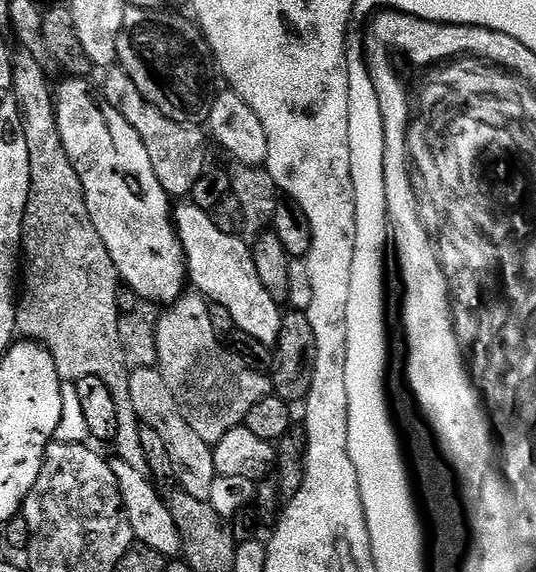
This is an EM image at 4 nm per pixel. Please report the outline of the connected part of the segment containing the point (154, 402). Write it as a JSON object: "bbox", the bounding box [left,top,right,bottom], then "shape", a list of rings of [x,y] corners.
{"bbox":[129,367,215,500],"shape":[[[155,367],[134,368],[130,372],[129,397],[133,401],[133,409],[137,413],[142,424],[147,424],[158,431],[169,455],[174,457],[176,480],[182,490],[187,491],[193,497],[209,500],[209,489],[213,489],[215,480],[215,452],[212,444],[183,443],[183,439],[191,439],[191,429],[181,417],[179,407],[170,389],[165,385],[161,373]]]}

